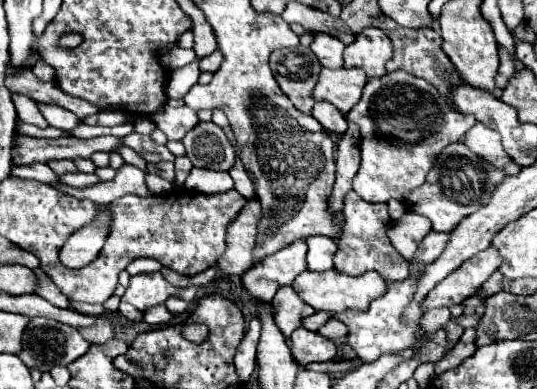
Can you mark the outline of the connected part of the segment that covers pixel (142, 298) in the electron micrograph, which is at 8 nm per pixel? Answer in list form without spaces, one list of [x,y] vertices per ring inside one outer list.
[[[140,273],[130,277],[130,285],[122,297],[122,301],[134,305],[136,309],[144,311],[152,305],[164,303],[168,297],[178,295],[186,302],[193,303],[198,292],[197,287],[178,288],[170,285],[160,273]]]

